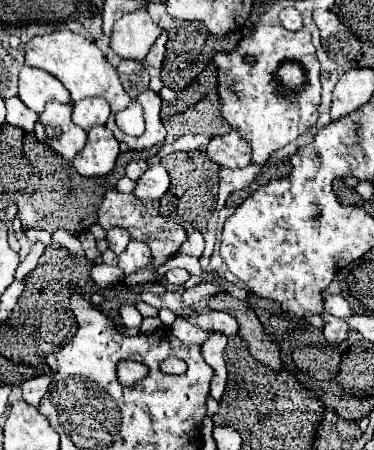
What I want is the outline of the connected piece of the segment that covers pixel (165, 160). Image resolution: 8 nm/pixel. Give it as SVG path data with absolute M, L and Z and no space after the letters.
M192 149L192 151L184 151L180 155L170 153L166 157L162 157L162 165L168 169L172 185L166 191L166 195L162 197L162 213L168 219L176 219L176 223L182 223L184 229L190 231L202 231L206 229L206 223L214 211L216 205L216 195L218 195L218 165L214 161L208 159L206 149Z

